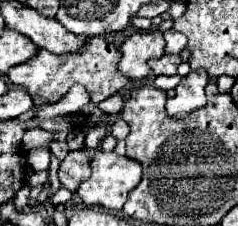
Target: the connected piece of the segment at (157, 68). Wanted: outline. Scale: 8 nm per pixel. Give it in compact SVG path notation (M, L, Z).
M164 55L160 59L150 61L150 69L154 75L176 75L176 67L182 63L180 55Z

